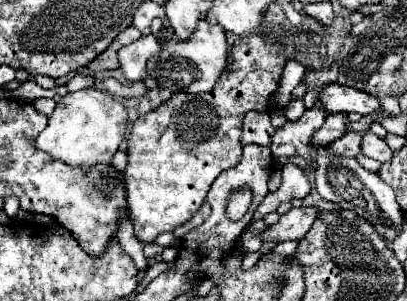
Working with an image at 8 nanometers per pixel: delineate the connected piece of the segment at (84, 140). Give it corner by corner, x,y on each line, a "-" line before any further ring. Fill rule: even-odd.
84,88
78,92
68,92
54,108
48,118
48,126
38,134
36,148
48,152
50,156
78,168
110,164
126,132
126,108
114,100
110,92
98,88

